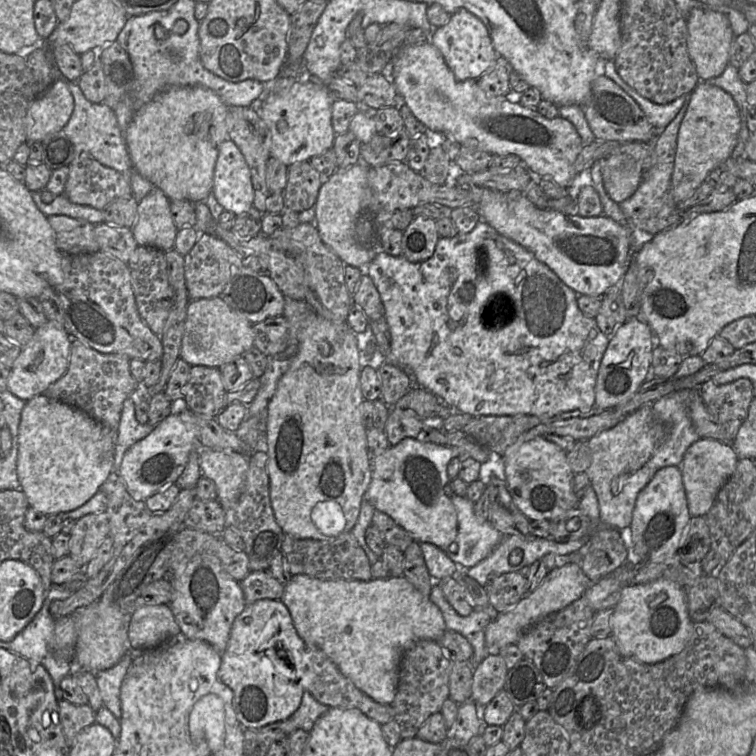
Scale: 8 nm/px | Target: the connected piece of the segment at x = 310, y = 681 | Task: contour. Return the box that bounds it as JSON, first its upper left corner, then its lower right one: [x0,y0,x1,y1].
[218,599,394,729]

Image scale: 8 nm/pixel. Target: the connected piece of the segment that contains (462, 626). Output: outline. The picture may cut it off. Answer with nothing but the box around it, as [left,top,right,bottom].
[429,581,499,669]

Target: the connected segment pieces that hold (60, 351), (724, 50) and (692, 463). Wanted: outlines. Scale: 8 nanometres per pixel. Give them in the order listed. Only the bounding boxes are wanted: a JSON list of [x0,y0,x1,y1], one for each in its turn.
[[7,320,72,402],[687,7,734,80],[680,438,739,517]]

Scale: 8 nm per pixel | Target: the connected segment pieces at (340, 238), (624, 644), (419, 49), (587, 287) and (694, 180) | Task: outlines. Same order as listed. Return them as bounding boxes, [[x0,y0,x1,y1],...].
[[314,161,380,270],[610,579,692,664],[387,43,583,188],[456,184,632,297],[670,81,740,203]]

